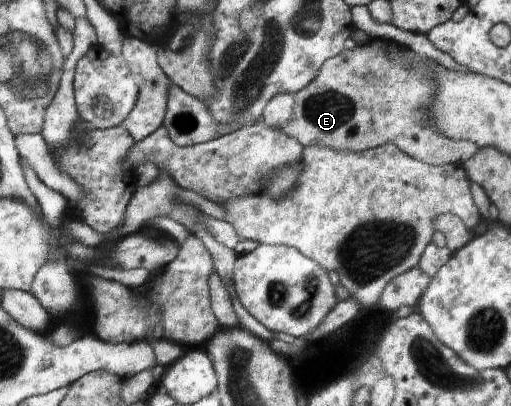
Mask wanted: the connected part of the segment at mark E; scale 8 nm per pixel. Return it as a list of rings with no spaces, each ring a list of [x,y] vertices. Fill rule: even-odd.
[[[371,41],[363,46],[356,46],[353,50],[342,51],[338,56],[328,59],[322,65],[319,75],[294,95],[293,118],[282,131],[295,138],[302,147],[319,144],[335,152],[362,152],[391,142],[409,157],[423,163],[466,163],[471,156],[477,154],[478,146],[465,140],[449,140],[427,124],[427,108],[437,86],[431,78],[425,76],[425,70],[433,64],[416,54],[413,48],[407,50],[381,41]]]

